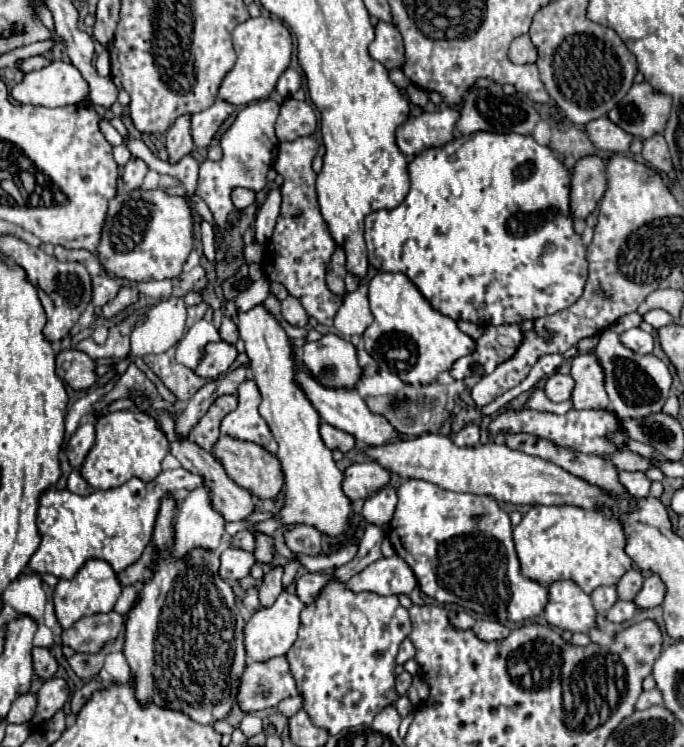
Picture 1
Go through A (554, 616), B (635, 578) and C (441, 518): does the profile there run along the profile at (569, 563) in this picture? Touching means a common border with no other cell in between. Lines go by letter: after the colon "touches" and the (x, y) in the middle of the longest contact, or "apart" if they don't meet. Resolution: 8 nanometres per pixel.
A: touches (573, 581)
B: touches (623, 574)
C: touches (520, 563)

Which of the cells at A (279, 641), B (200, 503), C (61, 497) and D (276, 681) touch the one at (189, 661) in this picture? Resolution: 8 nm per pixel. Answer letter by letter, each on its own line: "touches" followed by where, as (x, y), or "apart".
A: touches (242, 640)
B: touches (173, 538)
C: touches (157, 514)
D: touches (239, 683)

